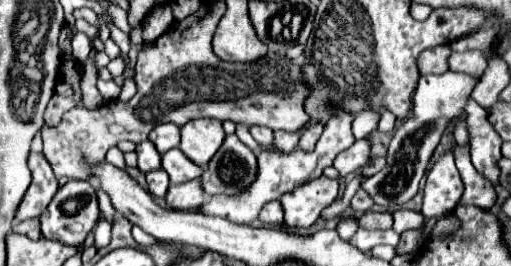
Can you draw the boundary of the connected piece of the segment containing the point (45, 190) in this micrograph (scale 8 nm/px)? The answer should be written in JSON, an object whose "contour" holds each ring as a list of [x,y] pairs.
{"contour":[[[31,152],[29,154],[29,170],[31,170],[31,176],[33,176],[33,182],[31,186],[27,188],[19,208],[17,208],[17,220],[23,222],[23,220],[29,220],[29,218],[39,218],[49,202],[53,200],[55,192],[57,192],[57,178],[53,174],[53,170],[49,168],[49,162],[45,160],[43,152]]]}

